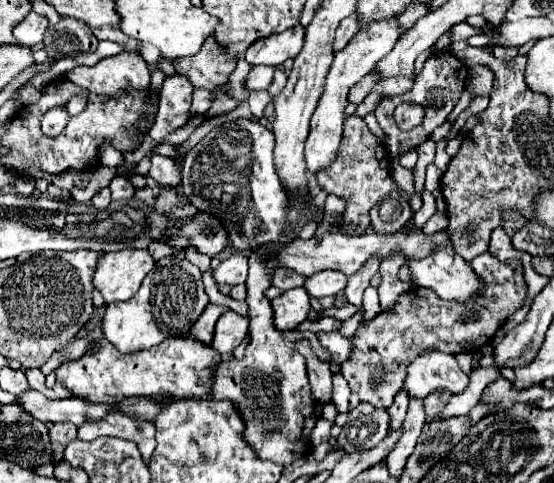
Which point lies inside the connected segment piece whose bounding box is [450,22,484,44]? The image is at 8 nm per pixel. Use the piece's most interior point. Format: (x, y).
(460, 32)

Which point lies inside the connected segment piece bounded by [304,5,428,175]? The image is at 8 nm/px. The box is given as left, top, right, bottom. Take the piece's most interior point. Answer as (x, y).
(360, 56)

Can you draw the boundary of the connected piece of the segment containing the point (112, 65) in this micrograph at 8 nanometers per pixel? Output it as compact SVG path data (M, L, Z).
M118 53L100 59L92 67L74 67L66 77L88 93L112 97L126 89L146 91L150 87L150 71L138 53Z

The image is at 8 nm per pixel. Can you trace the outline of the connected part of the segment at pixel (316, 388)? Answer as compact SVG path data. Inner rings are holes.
M318 357L308 361L308 379L312 387L312 397L318 403L330 403L332 395L332 373L328 361L318 361Z

